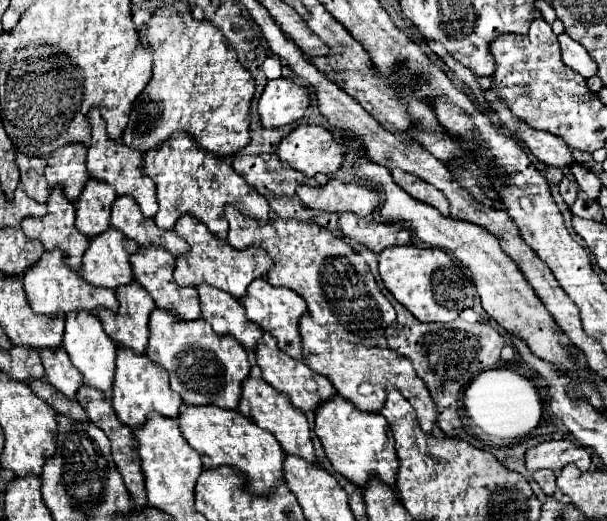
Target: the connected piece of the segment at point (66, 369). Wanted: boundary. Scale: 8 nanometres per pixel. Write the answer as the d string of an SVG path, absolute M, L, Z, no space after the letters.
M65 348L61 350L41 350L41 360L45 366L45 380L53 384L67 398L75 398L79 386L83 384L81 372L71 364Z

